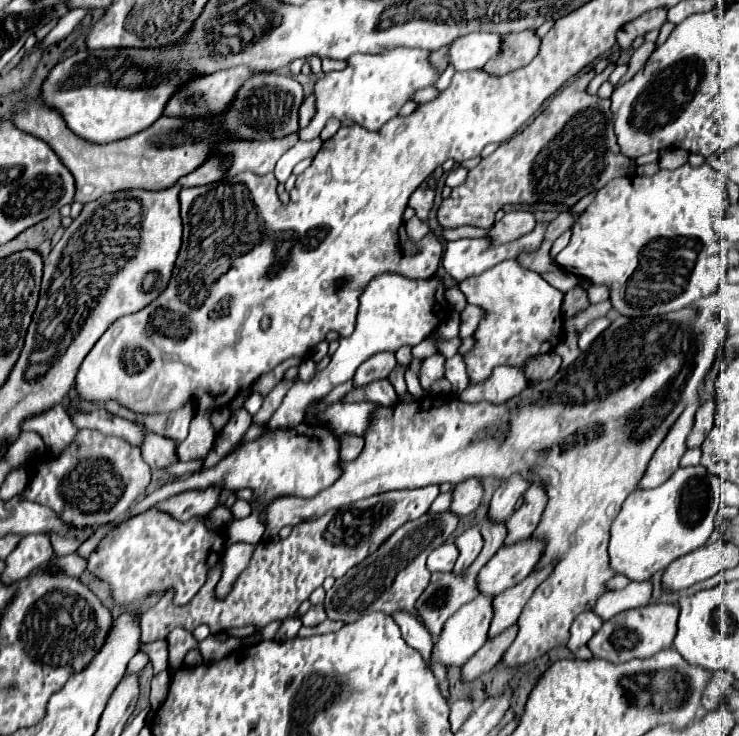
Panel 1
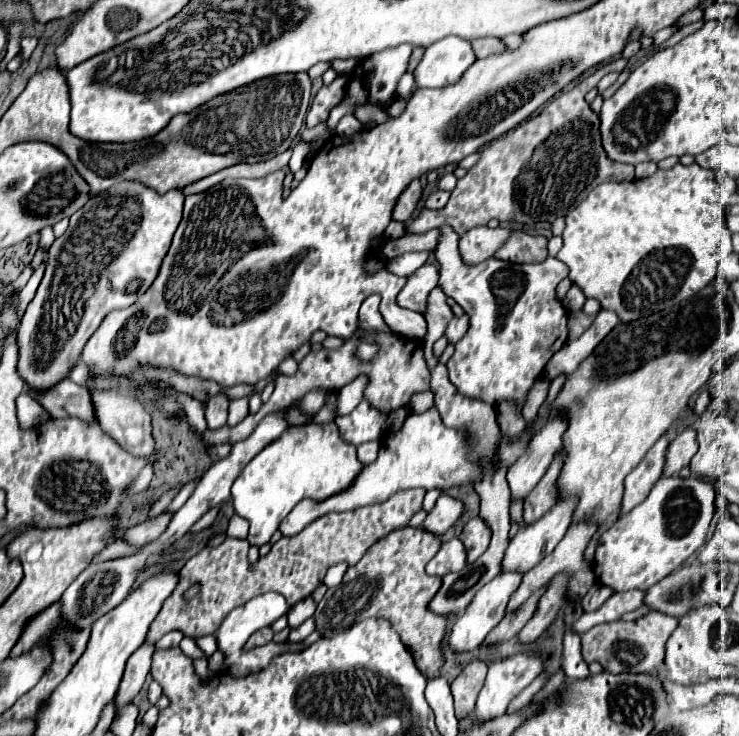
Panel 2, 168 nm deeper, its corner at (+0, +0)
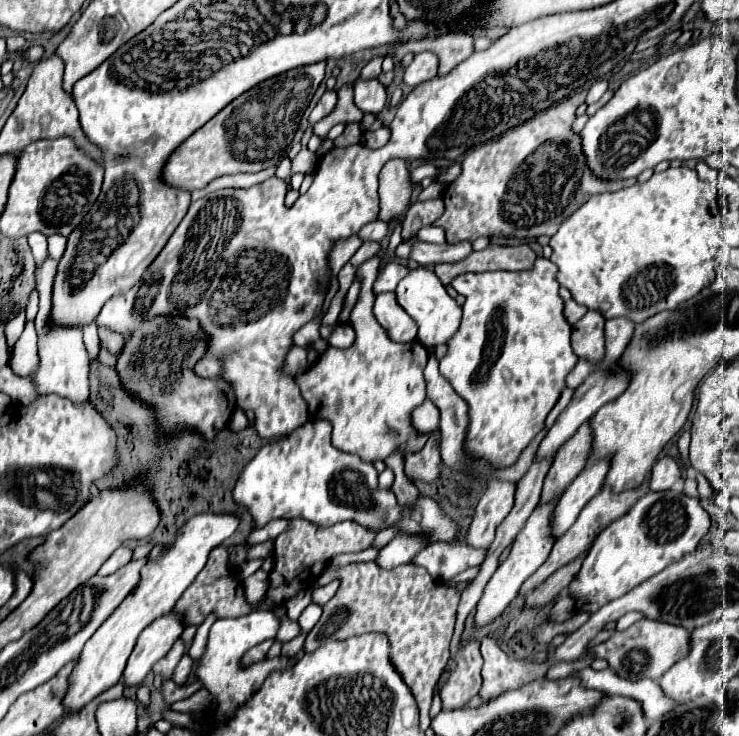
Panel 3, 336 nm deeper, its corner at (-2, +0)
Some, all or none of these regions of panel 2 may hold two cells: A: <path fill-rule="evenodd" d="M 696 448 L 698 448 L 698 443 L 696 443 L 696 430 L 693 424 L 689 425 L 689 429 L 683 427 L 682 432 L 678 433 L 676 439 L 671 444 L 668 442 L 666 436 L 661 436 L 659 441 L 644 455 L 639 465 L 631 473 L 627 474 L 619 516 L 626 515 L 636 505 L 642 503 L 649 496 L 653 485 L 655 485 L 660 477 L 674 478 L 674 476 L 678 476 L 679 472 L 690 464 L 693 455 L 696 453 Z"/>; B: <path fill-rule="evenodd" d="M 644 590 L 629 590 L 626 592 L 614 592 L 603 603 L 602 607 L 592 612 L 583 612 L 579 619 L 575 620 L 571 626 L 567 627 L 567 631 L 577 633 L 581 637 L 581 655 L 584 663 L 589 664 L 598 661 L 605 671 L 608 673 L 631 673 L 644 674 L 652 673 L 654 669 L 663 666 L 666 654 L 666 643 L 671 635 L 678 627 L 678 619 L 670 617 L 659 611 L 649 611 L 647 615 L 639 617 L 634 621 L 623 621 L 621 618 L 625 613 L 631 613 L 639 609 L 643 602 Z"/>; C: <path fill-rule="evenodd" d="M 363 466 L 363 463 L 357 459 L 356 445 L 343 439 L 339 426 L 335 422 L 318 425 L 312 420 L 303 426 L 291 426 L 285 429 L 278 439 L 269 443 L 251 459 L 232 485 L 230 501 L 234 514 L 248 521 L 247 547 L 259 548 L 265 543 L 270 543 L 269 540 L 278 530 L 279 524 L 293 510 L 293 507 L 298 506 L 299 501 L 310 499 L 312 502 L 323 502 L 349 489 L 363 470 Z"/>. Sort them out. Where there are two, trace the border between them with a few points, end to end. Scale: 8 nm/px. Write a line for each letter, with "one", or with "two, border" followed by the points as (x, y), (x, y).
A: two, border (670, 444), (663, 455), (662, 476)
B: two, border (620, 619), (595, 624), (580, 636)
C: one

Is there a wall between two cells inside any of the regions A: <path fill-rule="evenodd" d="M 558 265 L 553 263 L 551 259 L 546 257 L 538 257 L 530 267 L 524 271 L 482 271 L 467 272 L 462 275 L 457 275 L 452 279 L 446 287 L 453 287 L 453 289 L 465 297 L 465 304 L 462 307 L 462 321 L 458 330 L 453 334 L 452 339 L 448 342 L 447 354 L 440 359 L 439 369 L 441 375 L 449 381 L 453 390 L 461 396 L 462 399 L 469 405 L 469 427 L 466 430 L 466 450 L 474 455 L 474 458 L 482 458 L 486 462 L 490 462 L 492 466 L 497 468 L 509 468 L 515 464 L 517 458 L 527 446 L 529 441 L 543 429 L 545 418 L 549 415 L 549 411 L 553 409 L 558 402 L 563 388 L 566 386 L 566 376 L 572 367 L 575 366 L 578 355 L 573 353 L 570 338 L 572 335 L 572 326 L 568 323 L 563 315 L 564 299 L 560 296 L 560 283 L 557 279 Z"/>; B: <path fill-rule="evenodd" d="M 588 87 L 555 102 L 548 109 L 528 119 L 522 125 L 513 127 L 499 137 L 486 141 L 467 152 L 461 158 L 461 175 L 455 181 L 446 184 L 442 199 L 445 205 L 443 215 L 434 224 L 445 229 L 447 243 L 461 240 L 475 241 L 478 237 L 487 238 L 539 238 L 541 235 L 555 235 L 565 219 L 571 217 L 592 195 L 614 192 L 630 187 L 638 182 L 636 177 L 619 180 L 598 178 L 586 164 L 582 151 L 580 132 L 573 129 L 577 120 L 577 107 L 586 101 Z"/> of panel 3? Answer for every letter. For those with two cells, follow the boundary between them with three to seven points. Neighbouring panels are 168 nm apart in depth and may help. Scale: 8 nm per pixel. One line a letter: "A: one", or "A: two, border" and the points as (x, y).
A: one
B: one

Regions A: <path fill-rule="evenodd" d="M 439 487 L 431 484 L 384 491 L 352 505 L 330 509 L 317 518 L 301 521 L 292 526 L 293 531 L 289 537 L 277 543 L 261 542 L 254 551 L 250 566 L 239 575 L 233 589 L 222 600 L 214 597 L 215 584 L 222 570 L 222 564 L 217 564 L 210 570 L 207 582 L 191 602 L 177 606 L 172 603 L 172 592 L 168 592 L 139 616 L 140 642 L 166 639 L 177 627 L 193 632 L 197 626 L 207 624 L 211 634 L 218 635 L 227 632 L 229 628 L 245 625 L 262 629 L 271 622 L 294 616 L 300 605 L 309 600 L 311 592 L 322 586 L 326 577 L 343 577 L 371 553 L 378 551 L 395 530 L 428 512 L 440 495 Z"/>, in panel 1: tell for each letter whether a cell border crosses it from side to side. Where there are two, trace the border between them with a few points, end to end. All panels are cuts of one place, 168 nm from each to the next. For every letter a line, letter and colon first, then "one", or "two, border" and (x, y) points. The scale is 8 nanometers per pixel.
A: one

